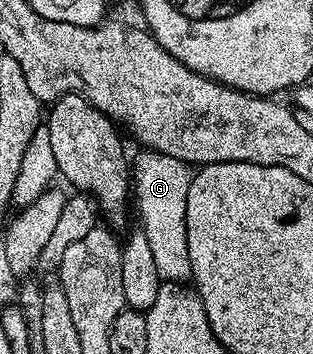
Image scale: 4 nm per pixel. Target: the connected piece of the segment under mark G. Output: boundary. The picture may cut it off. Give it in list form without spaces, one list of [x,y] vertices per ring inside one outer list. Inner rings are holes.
[[[140,151],[140,156],[133,160],[133,204],[139,207],[138,227],[143,230],[146,241],[149,242],[153,253],[154,264],[157,265],[157,274],[163,282],[183,284],[191,280],[189,266],[189,238],[185,238],[185,206],[189,202],[189,186],[193,175],[192,165],[183,160],[173,158],[169,154]]]

